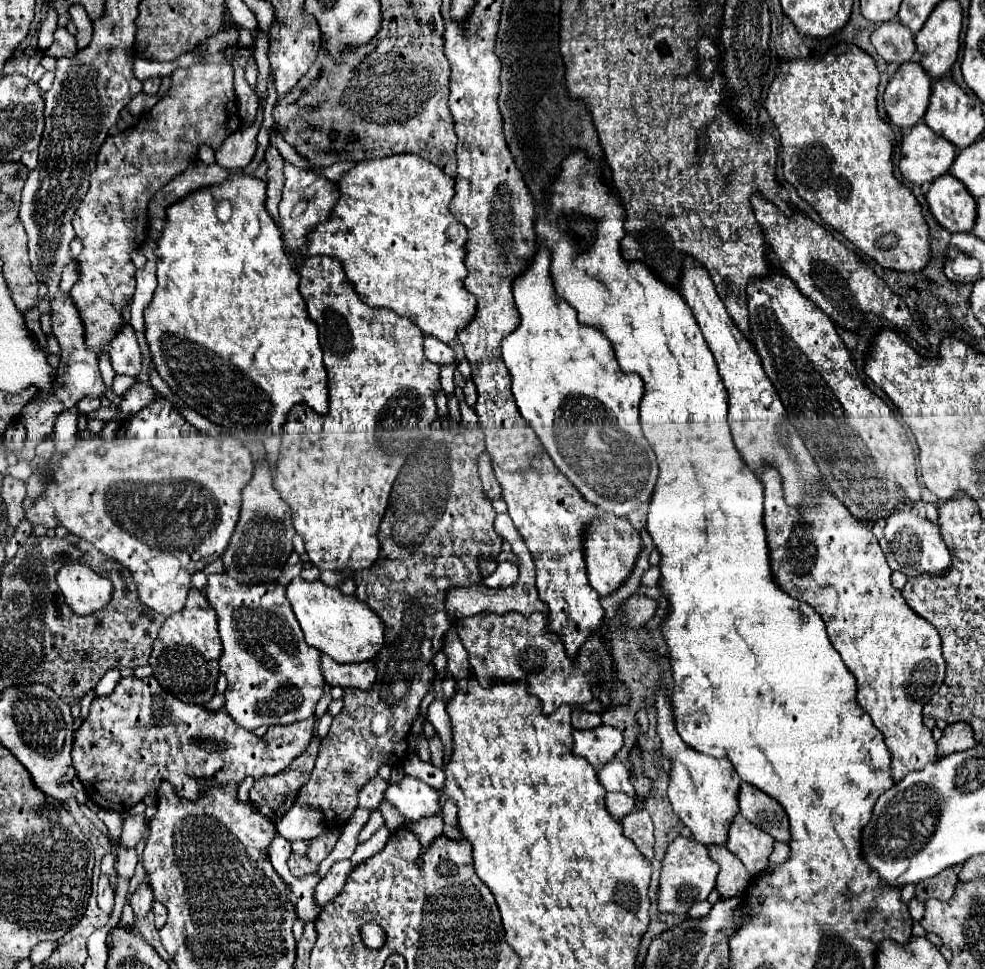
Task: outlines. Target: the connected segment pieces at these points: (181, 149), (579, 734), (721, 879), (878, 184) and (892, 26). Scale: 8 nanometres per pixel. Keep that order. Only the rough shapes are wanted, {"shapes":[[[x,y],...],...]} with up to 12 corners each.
{"shapes":[[[229,65],[175,69],[109,135],[75,211],[71,299],[101,355],[149,199],[241,123]],[[599,725],[573,731],[573,753],[597,771],[615,759],[623,735]],[[709,845],[719,865],[721,897],[735,895],[751,879],[743,863],[723,845]],[[873,57],[783,63],[785,179],[883,269],[929,227],[893,177]],[[899,19],[881,23],[871,43],[887,63],[915,53],[915,37]]]}

